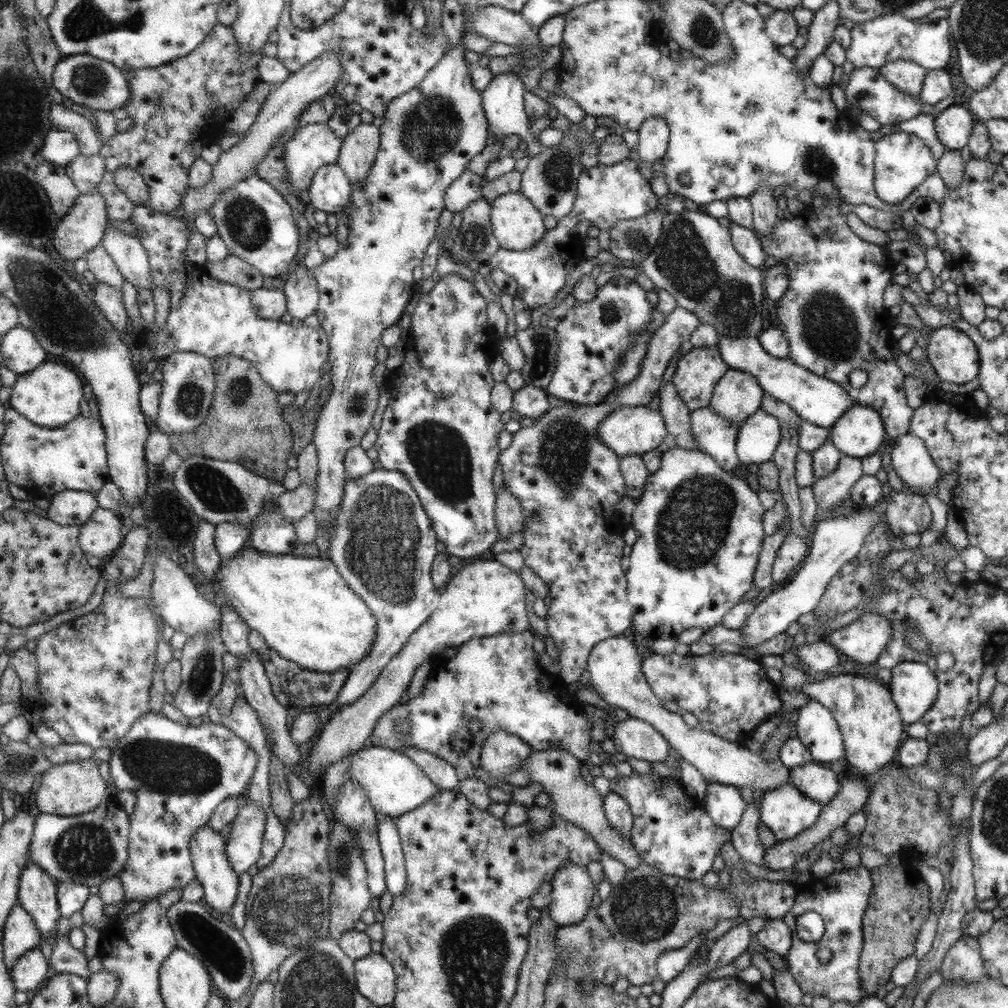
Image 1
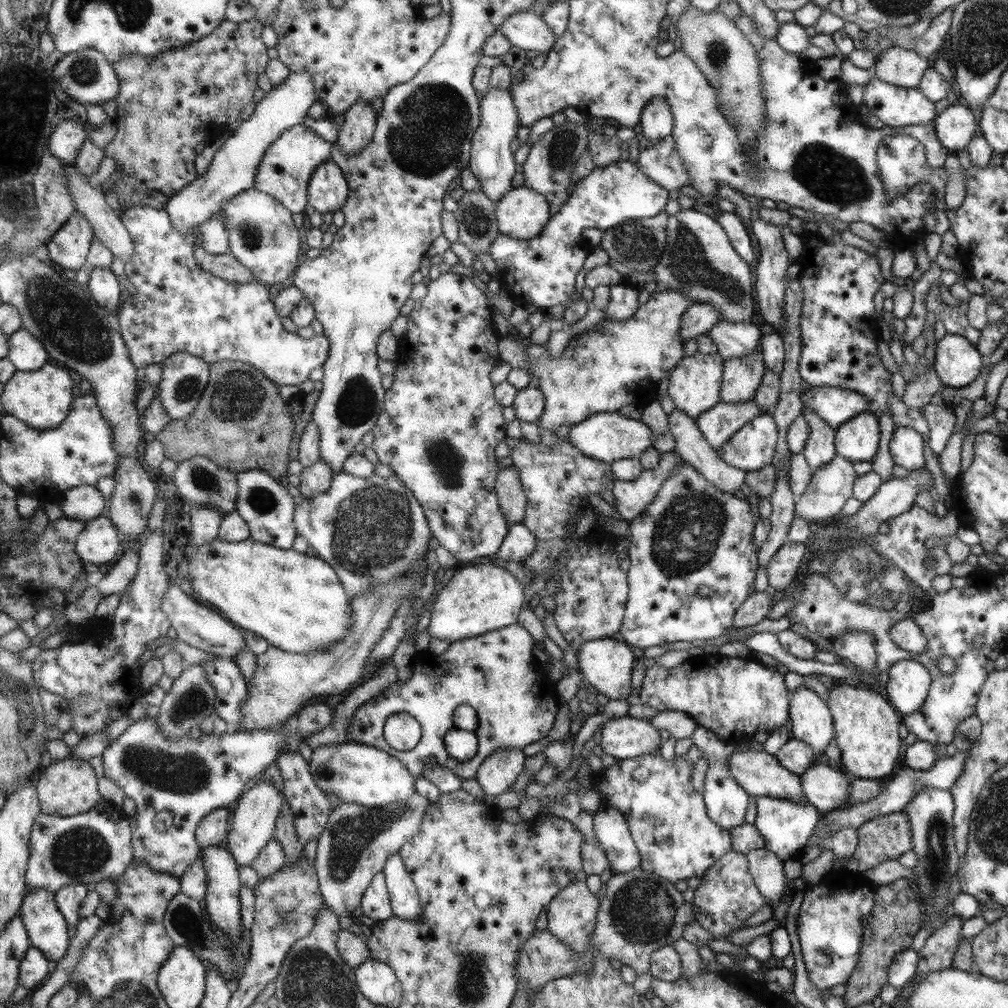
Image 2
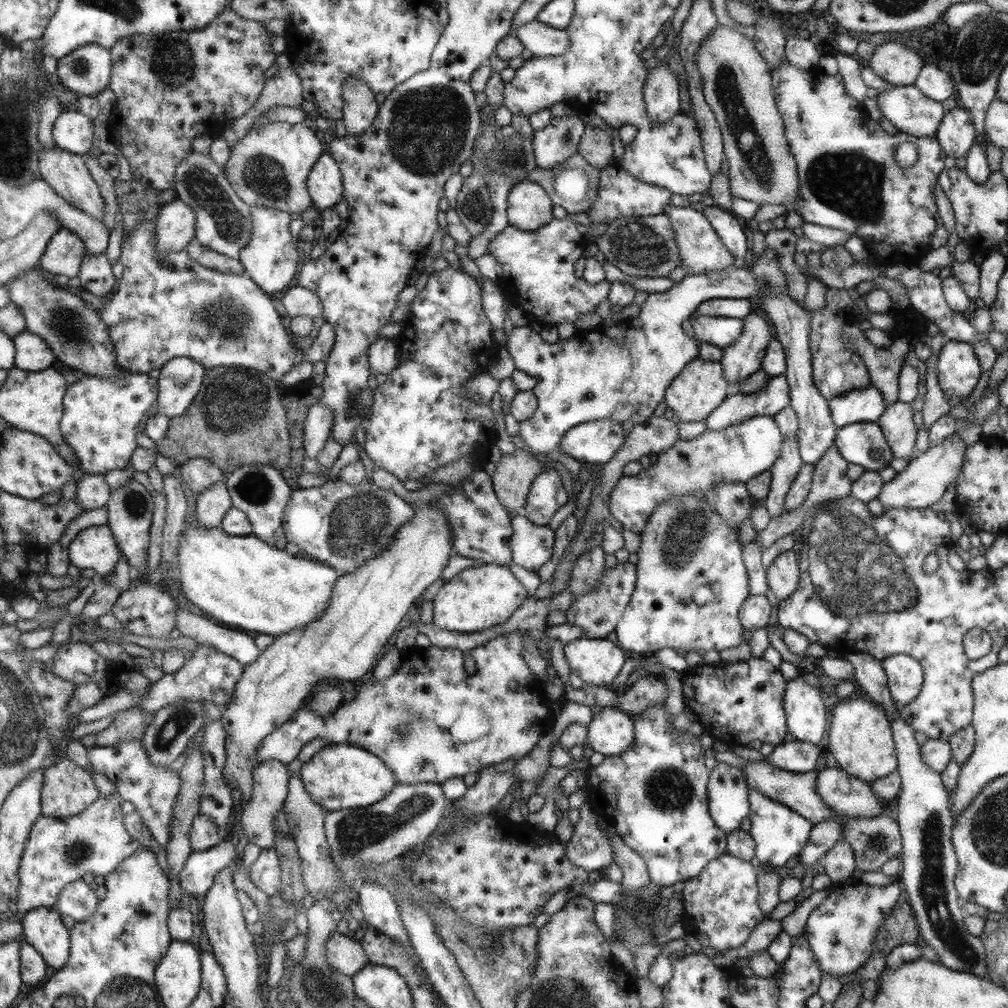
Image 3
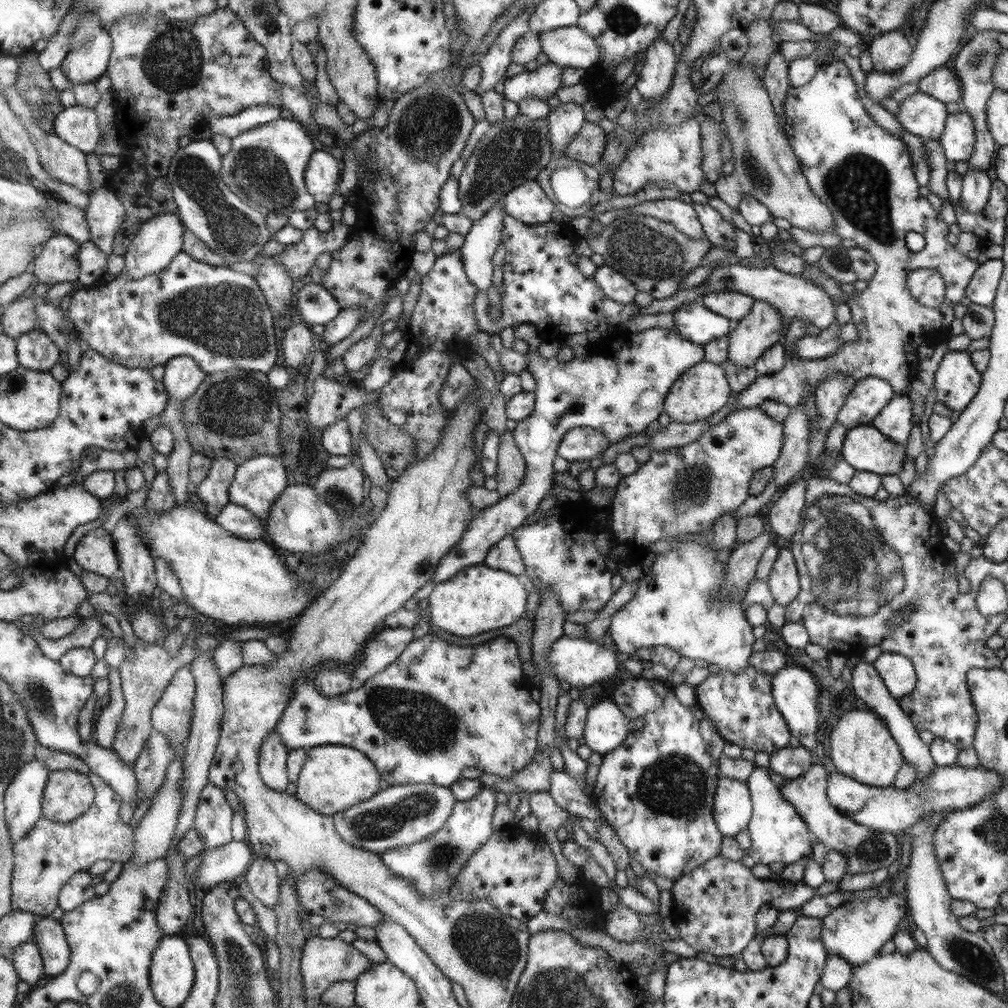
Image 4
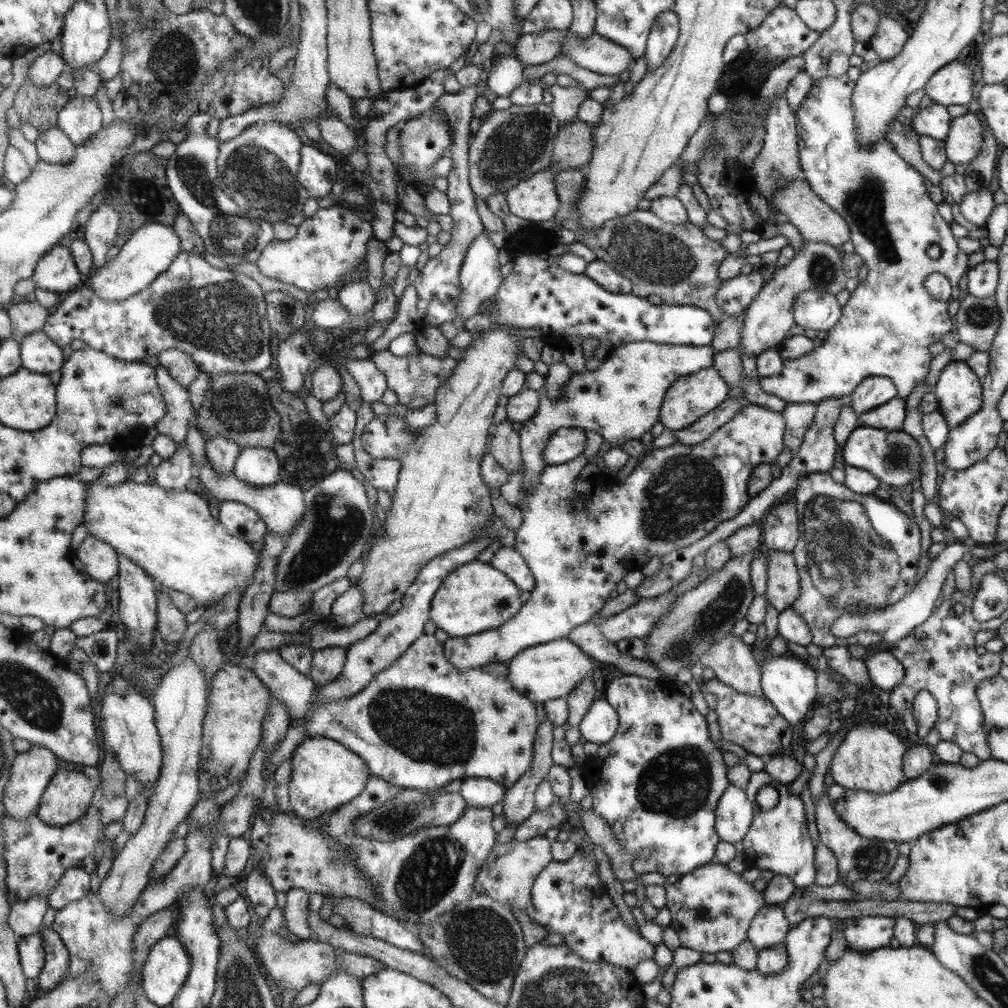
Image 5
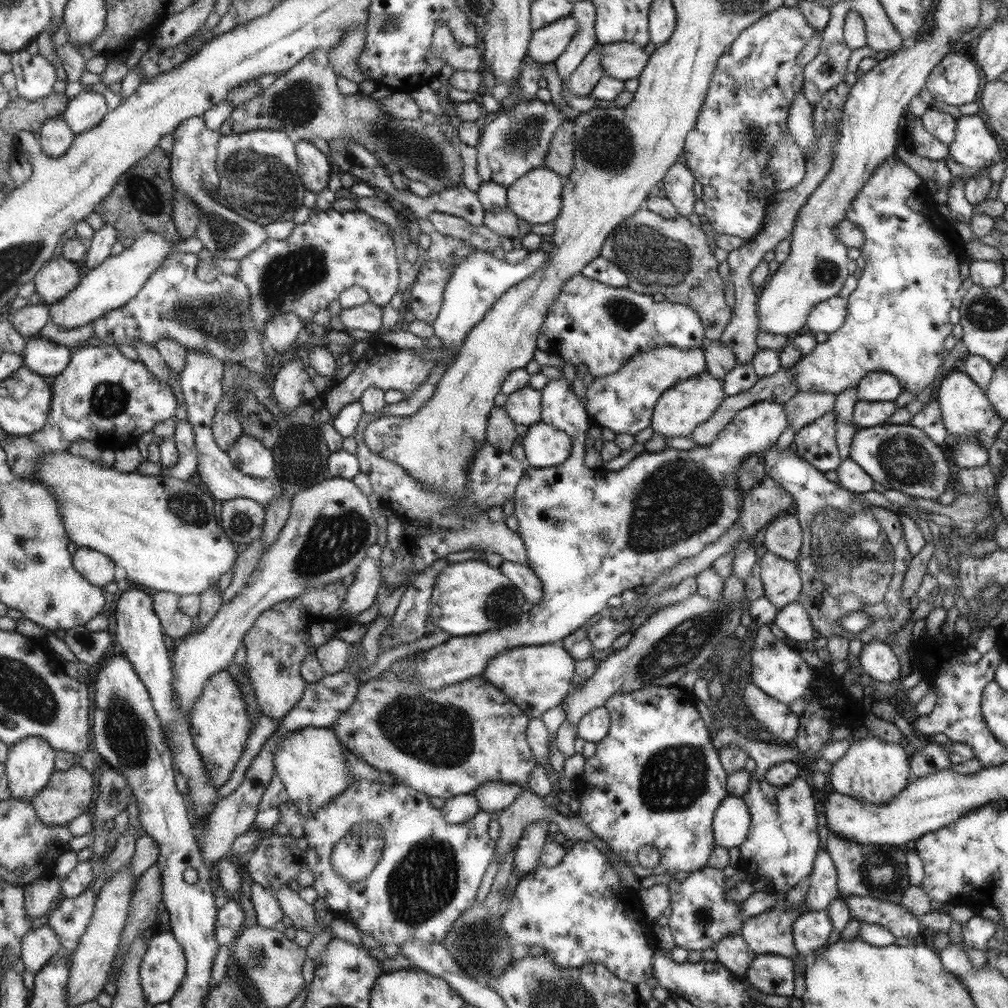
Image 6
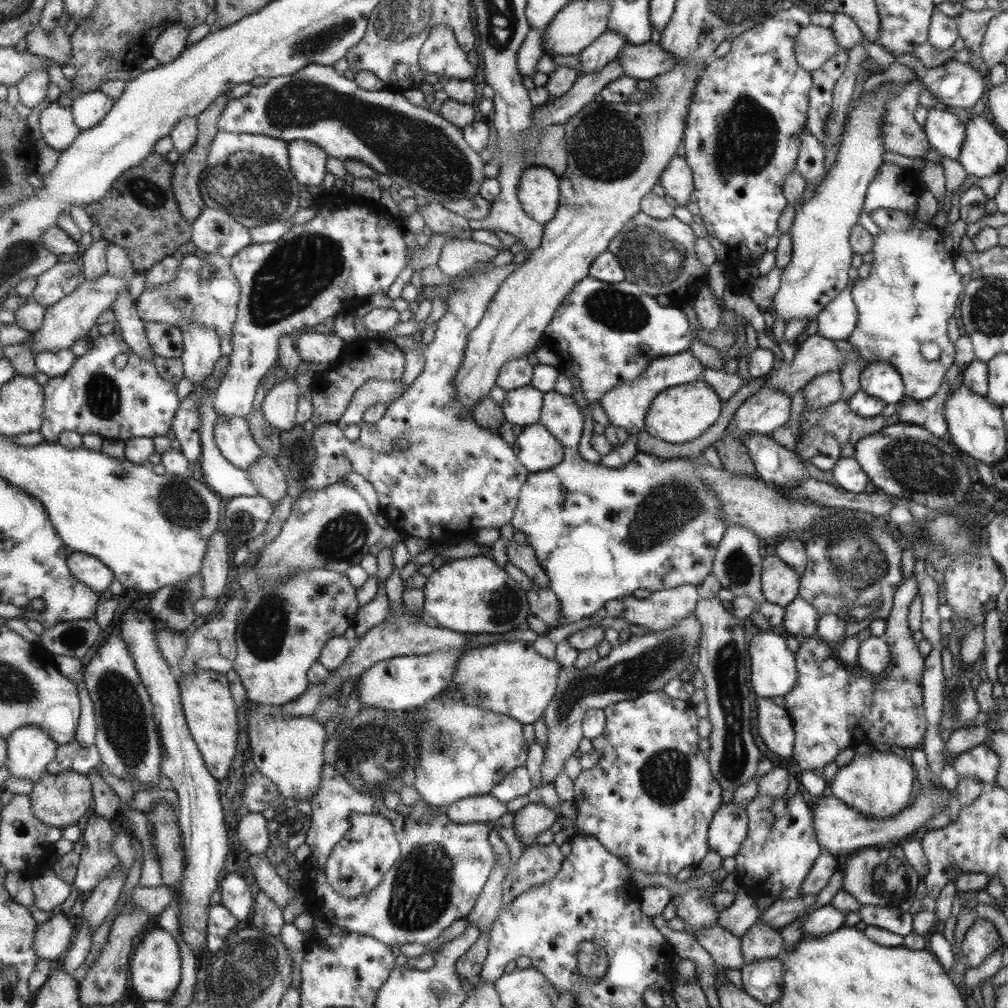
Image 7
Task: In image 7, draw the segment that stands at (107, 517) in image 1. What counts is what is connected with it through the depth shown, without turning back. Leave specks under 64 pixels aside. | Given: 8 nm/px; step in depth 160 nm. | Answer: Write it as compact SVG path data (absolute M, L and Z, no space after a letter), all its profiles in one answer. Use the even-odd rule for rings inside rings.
M74 551L68 558L68 565L77 580L104 596L107 596L109 586L116 579L113 569L103 564L96 556L84 552Z

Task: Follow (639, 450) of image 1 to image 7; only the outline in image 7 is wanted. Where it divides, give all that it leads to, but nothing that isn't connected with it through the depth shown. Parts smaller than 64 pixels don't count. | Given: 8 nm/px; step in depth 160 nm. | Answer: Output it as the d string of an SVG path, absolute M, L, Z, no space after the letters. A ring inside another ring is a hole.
M539 422L523 427L512 448L528 473L549 471L564 459L564 446Z

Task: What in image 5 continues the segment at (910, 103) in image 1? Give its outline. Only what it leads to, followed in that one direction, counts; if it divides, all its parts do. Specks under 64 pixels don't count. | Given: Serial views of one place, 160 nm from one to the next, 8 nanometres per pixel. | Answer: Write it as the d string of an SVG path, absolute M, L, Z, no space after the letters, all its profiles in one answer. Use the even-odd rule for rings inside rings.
M931 101L930 105L919 109L912 116L911 128L918 135L927 135L938 141L944 141L950 130L952 118L945 111L945 107Z

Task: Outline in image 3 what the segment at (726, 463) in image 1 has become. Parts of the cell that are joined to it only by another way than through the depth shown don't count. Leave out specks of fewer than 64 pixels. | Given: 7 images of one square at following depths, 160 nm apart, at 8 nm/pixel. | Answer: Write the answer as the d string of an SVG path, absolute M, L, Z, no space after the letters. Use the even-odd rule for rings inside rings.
M783 375L769 376L763 388L753 394L732 390L727 399L704 421L707 430L723 430L733 424L741 424L753 416L777 415L789 406L789 388Z

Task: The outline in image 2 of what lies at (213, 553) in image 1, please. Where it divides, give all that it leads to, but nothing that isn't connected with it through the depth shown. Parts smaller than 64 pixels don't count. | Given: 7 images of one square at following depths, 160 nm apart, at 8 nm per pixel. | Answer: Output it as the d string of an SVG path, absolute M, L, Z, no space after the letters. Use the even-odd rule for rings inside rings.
M193 505L191 513L192 544L202 547L217 540L225 517L219 508L211 505Z

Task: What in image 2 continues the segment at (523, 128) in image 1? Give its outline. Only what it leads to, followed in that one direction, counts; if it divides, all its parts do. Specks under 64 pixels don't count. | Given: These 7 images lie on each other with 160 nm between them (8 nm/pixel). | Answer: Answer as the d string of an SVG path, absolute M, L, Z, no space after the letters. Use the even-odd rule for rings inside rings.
M488 87L488 91L483 93L480 102L481 124L472 134L471 154L468 160L468 169L479 181L481 194L494 205L499 203L505 193L512 190L511 179L516 173L509 142L516 134L520 121L508 90L509 87L505 90Z

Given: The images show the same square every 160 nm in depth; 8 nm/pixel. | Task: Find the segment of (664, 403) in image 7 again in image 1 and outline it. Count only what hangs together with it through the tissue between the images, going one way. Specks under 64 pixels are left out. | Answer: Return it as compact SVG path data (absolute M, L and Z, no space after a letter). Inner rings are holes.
M692 347L690 351L680 356L676 362L674 373L670 379L673 387L677 389L679 399L683 401L690 412L697 411L700 408L709 405L713 388L721 378L723 378L728 365L721 360L719 348L713 347Z

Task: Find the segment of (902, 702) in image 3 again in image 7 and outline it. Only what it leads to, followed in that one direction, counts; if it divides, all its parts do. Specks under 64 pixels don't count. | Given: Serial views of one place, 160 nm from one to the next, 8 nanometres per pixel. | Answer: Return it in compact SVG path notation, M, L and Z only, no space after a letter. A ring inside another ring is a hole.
M884 635L874 636L862 640L857 649L856 664L873 676L882 675L889 666L891 653Z

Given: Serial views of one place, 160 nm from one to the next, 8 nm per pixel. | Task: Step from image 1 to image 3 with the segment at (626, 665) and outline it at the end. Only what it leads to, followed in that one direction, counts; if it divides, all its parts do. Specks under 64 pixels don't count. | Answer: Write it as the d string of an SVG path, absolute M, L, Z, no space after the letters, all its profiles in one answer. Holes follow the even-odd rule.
M583 636L575 639L563 646L563 656L569 665L569 671L573 671L584 684L596 687L605 687L617 676L625 662L623 650L611 644L609 638L605 639L587 639ZM766 760L749 762L743 769L745 780L748 780L749 788L788 806L793 812L800 813L811 824L819 824L832 816L832 810L821 800L816 788L816 772L810 770L806 773L785 772L775 768Z

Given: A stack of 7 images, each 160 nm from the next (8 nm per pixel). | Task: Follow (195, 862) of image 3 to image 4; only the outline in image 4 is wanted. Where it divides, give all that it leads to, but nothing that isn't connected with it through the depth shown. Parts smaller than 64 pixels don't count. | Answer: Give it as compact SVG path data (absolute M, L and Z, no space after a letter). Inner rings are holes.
M245 841L229 842L221 848L207 848L203 854L204 861L201 863L201 869L199 869L197 877L195 877L195 886L201 890L208 887L215 888L220 882L229 883L234 881L235 878L239 878L241 874L246 875L256 858L254 851L247 846Z

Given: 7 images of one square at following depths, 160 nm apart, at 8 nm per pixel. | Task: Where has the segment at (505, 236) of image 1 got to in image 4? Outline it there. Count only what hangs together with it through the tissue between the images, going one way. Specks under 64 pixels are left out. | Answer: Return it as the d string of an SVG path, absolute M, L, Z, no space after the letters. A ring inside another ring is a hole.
M525 181L513 188L505 195L502 204L509 216L526 225L547 223L553 212L553 204L545 198L543 190L535 181Z

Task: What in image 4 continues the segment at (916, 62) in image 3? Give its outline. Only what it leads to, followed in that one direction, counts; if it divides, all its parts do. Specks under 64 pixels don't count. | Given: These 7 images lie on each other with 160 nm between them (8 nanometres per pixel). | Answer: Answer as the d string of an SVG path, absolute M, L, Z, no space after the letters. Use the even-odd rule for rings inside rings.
M896 29L876 35L867 47L873 71L898 71L911 60L911 46Z

